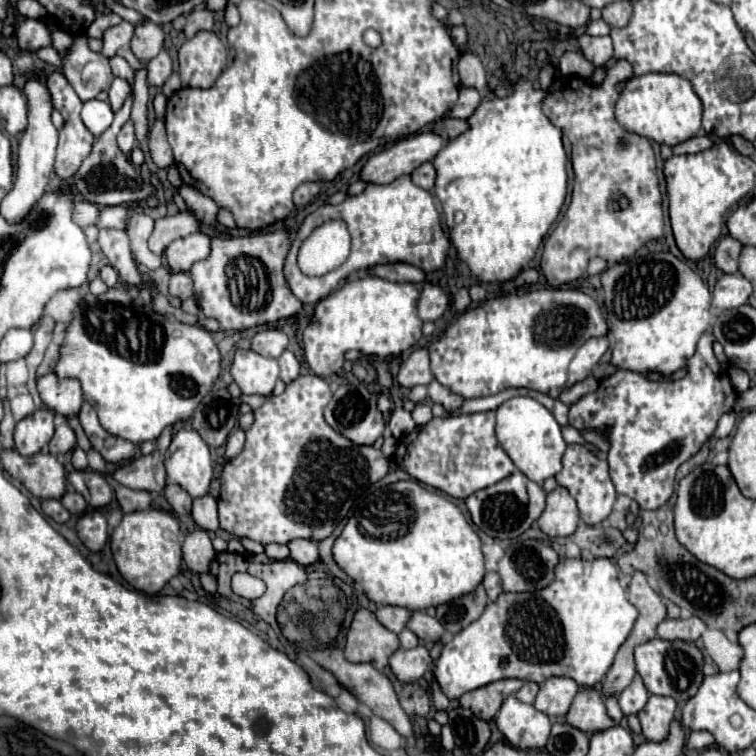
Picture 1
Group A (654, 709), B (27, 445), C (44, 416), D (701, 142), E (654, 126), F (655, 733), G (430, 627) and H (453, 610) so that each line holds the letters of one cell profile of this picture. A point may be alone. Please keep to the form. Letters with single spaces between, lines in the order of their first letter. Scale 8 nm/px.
A F
B C
D
E
G
H

